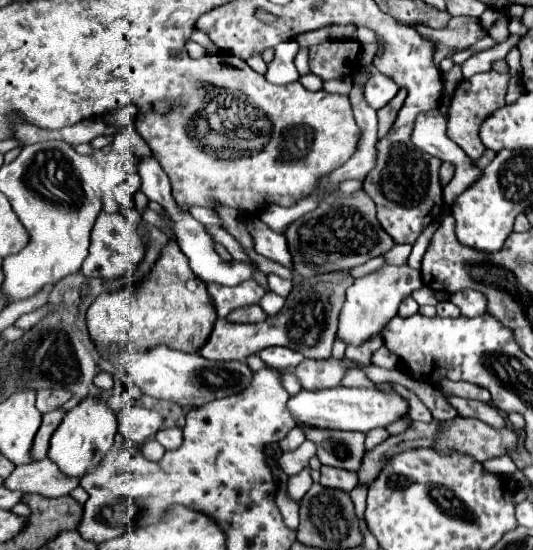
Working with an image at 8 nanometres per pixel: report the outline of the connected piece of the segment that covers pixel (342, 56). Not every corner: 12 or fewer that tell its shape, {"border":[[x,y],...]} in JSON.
{"border":[[356,40],[310,48],[310,72],[346,78],[358,60]]}

